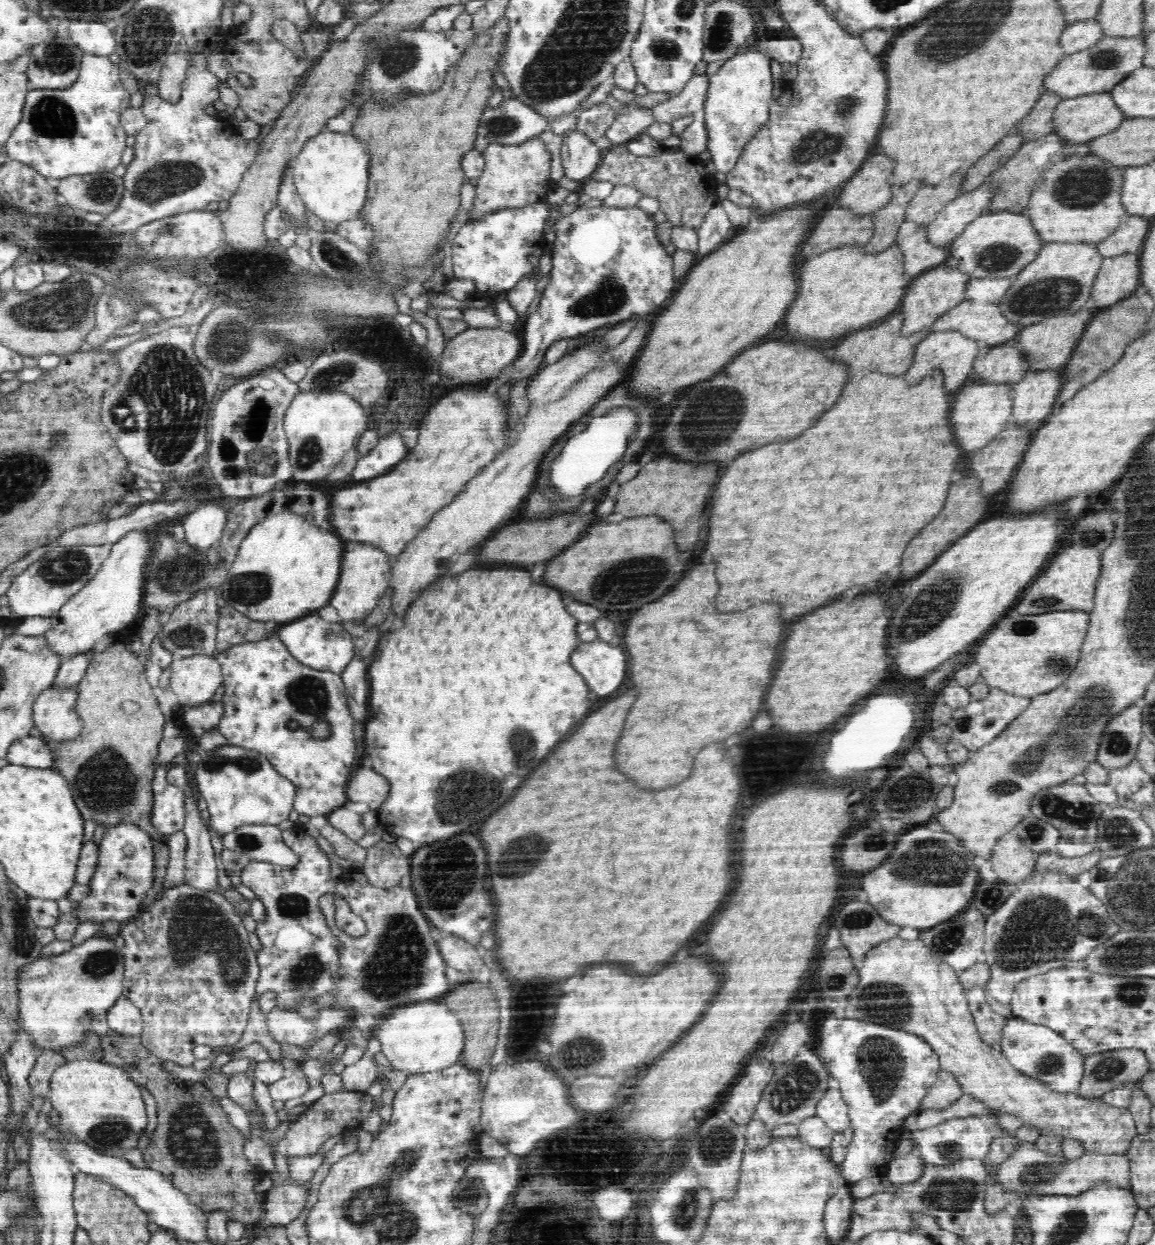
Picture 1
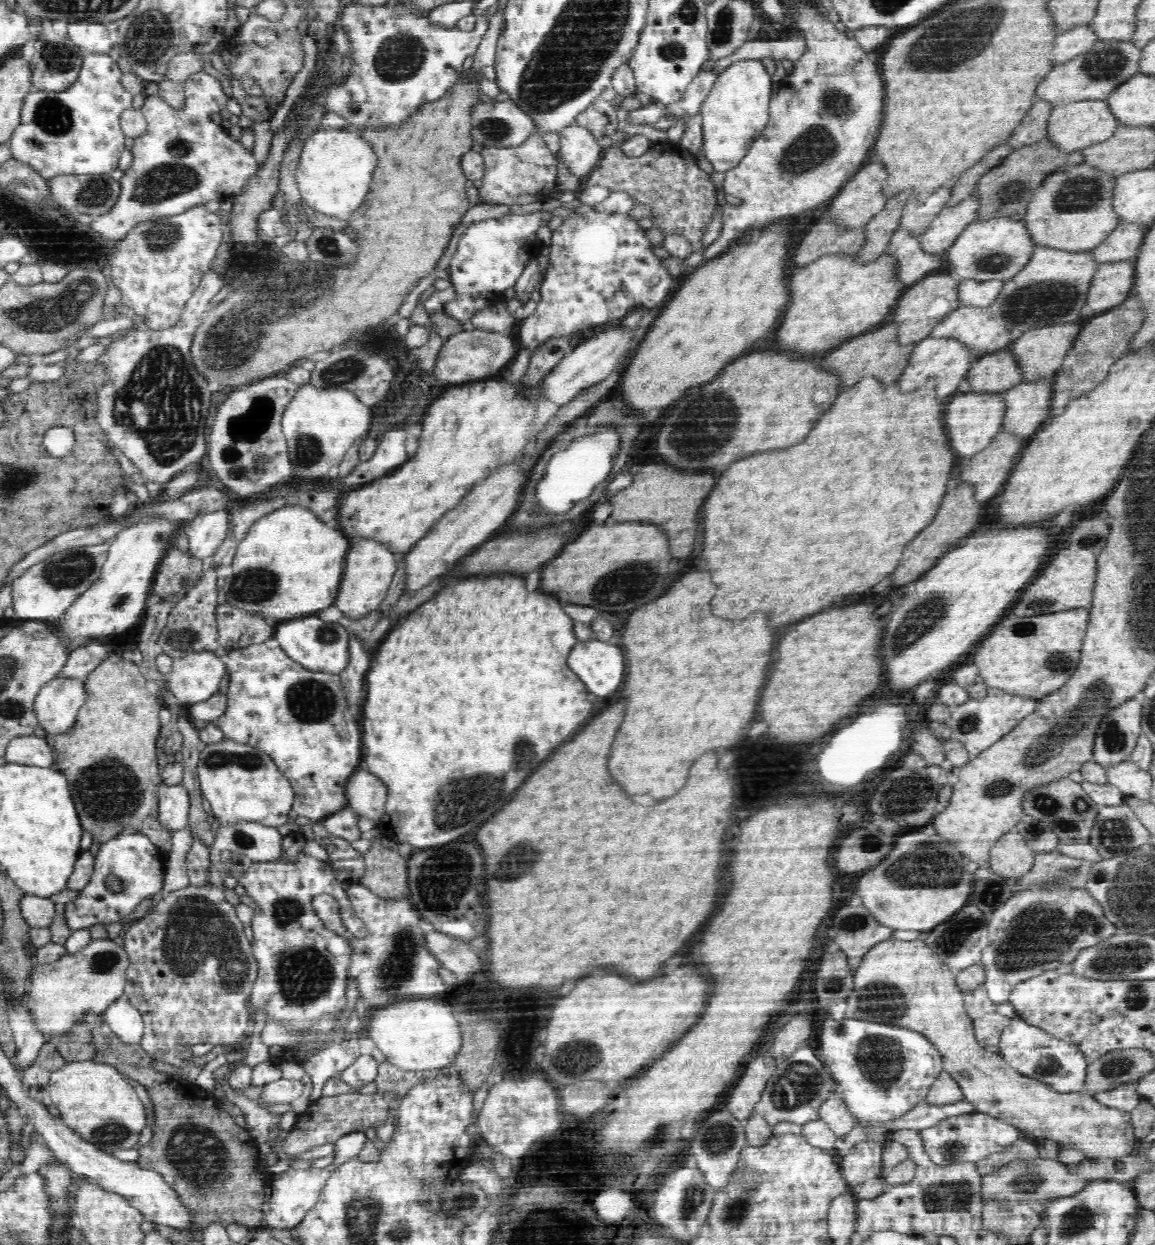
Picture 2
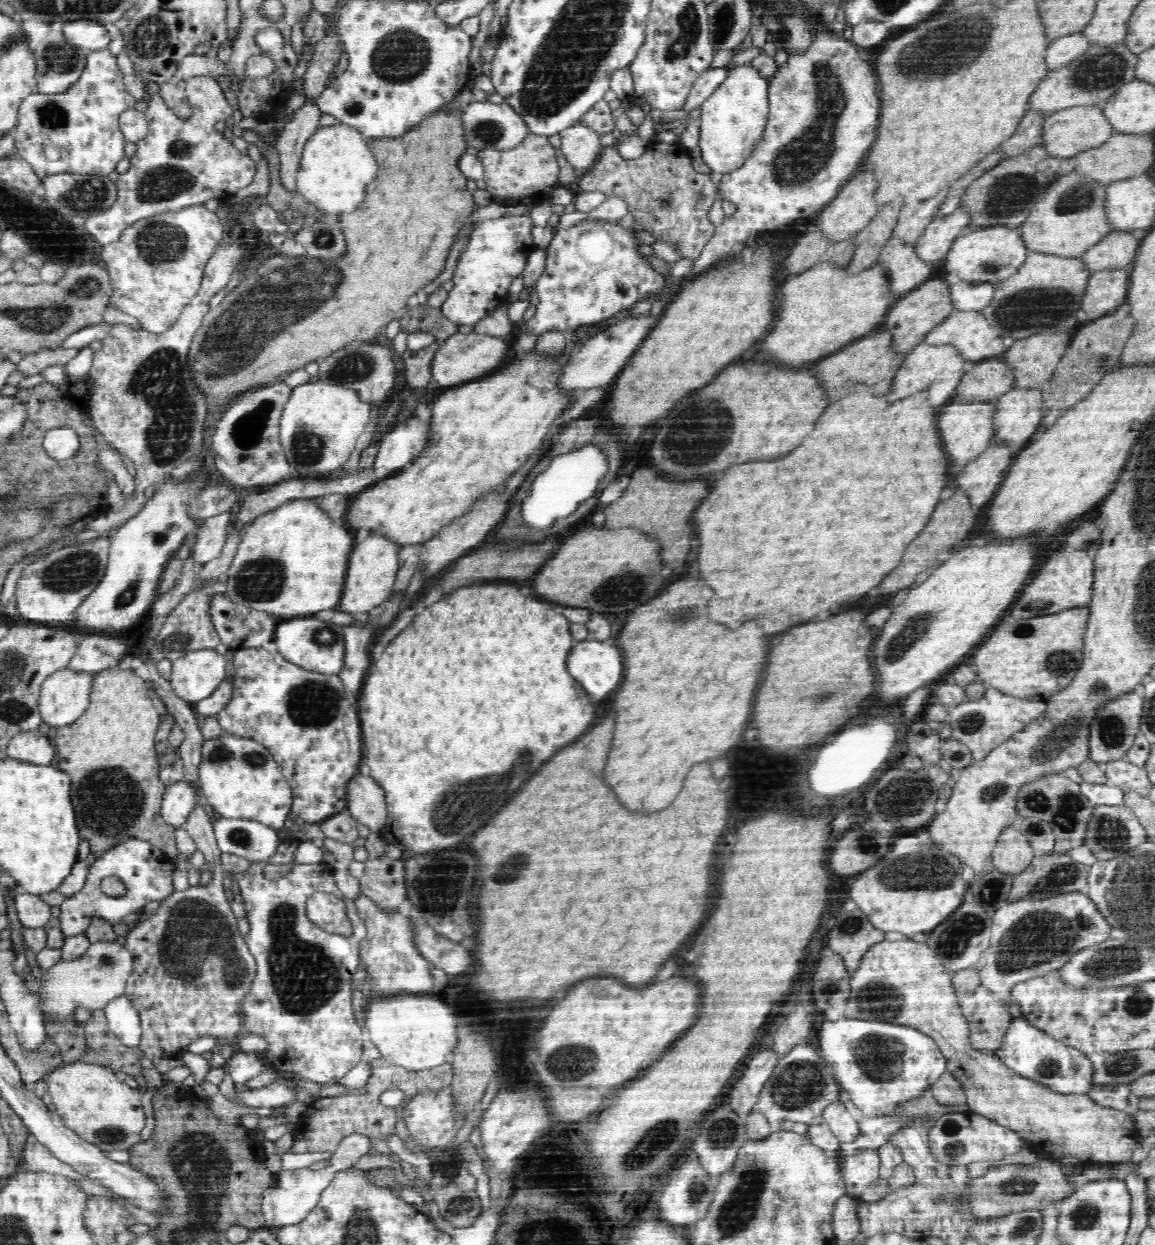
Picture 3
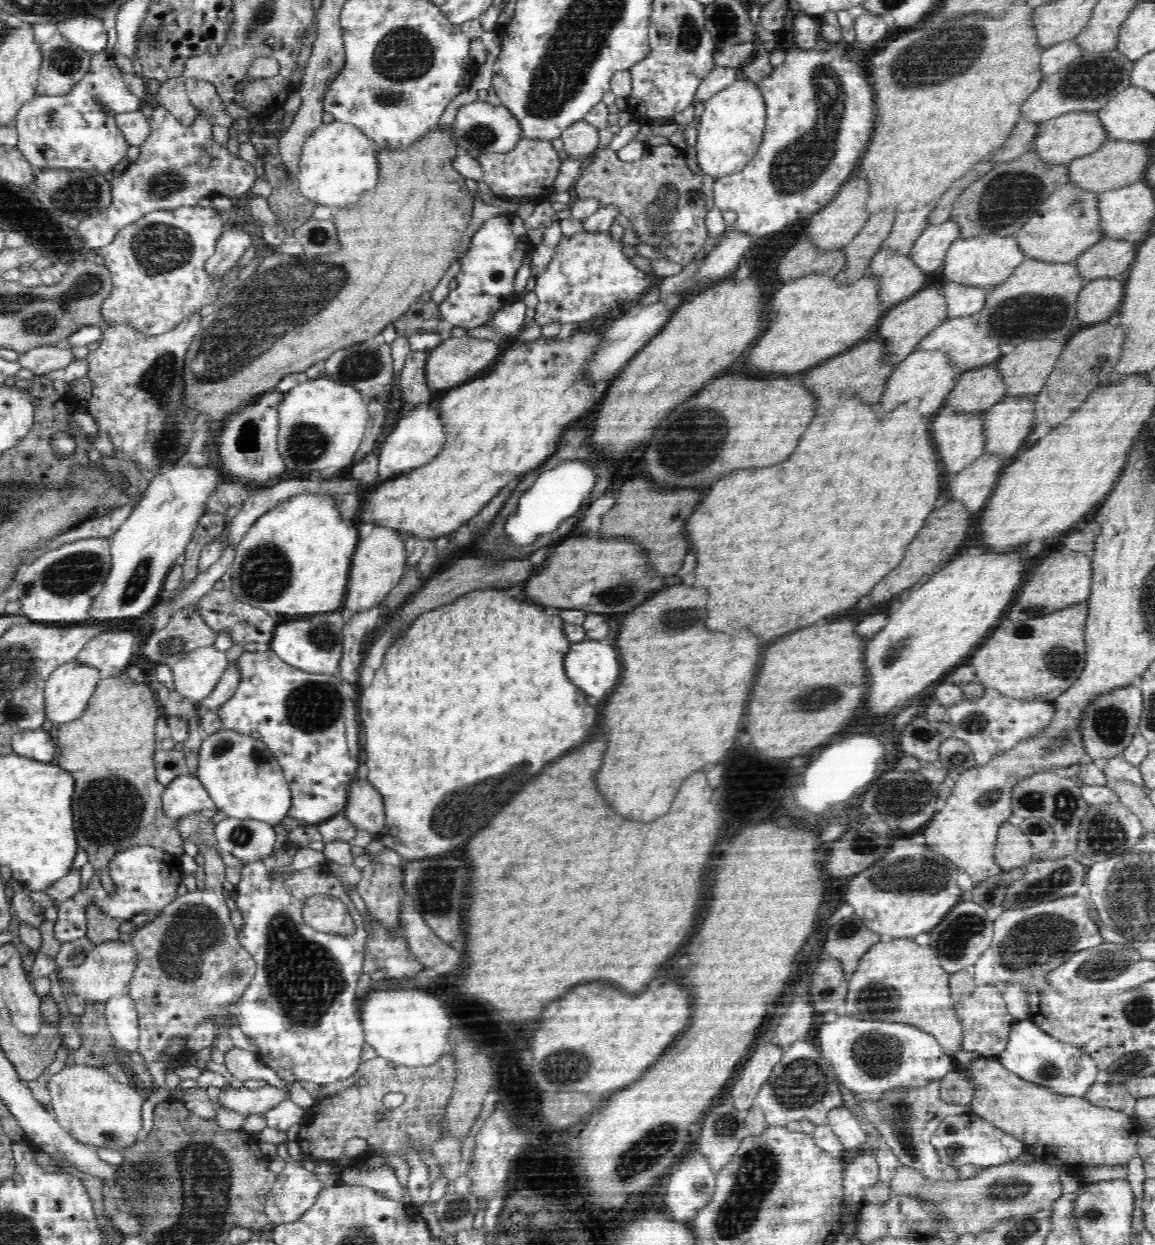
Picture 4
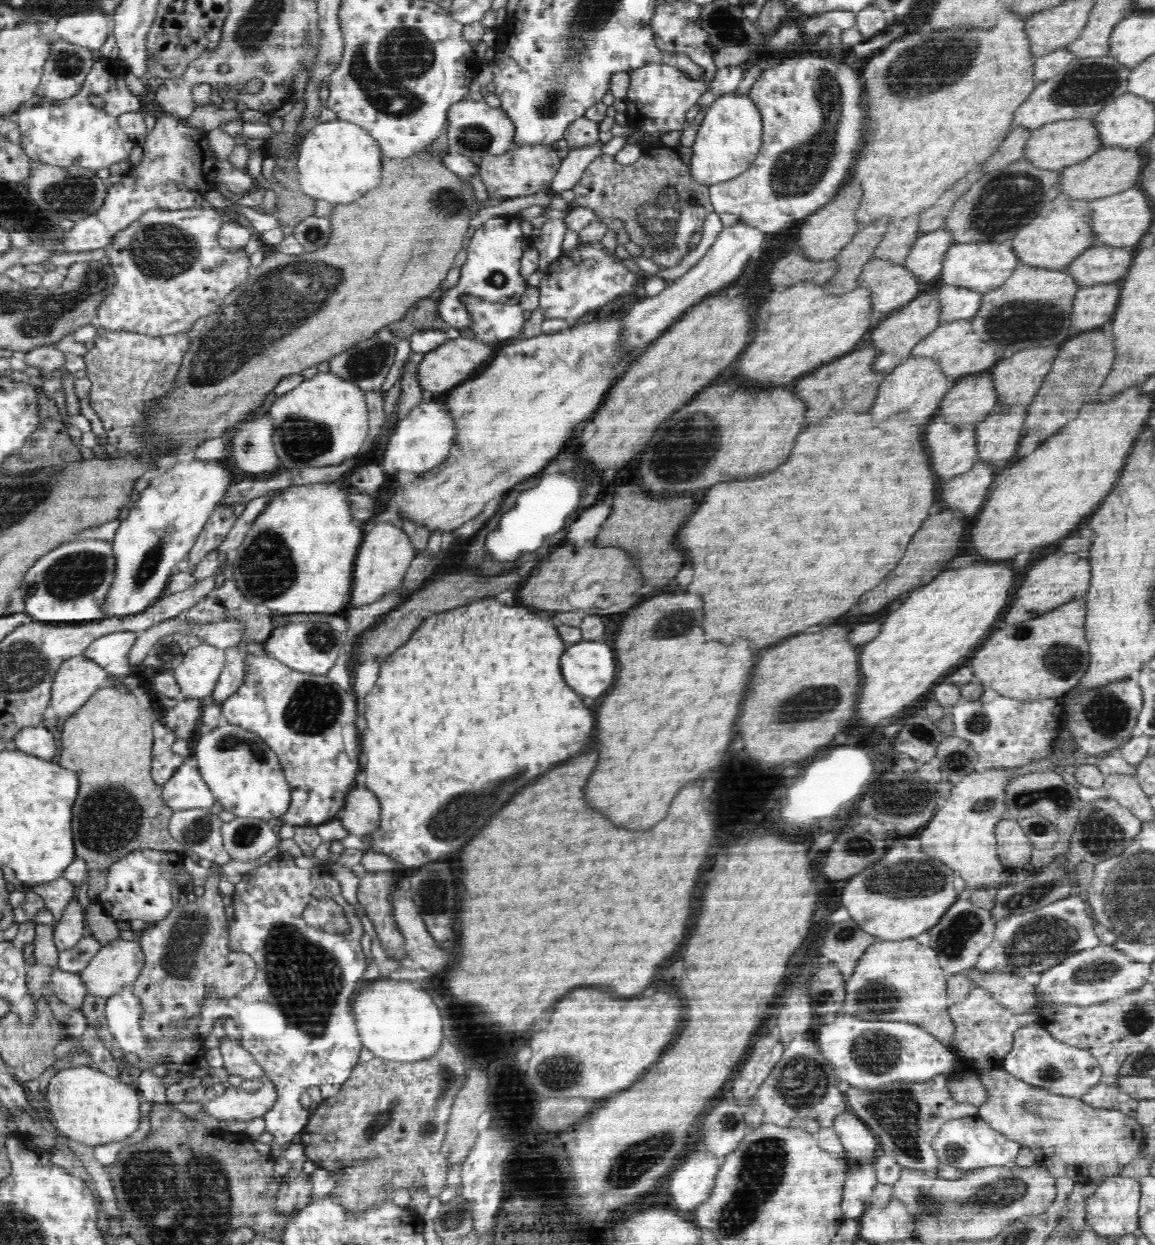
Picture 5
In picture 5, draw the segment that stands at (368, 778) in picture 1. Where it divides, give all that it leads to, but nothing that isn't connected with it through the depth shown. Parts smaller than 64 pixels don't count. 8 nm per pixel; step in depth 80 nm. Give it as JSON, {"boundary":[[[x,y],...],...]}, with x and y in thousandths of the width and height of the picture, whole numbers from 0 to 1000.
{"boundary":[[[308,631],[301,637],[296,651],[292,652],[291,658],[302,670],[319,671],[329,663],[329,646],[316,631]]]}

